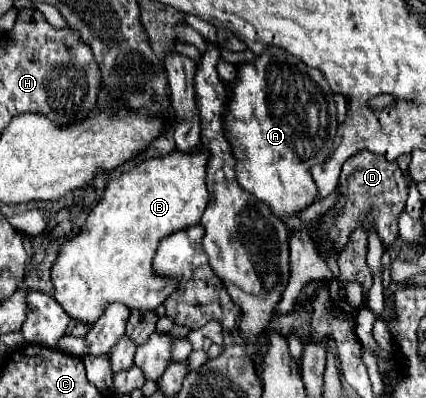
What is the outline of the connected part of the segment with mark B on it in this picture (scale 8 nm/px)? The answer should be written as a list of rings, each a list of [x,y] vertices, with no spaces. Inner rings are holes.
[[[204,145],[200,147],[200,151],[194,153],[172,151],[162,155],[160,159],[148,159],[128,173],[110,177],[106,193],[100,203],[88,213],[86,225],[62,243],[60,253],[52,265],[54,299],[64,307],[70,319],[94,325],[110,303],[124,303],[130,311],[154,311],[176,289],[176,281],[160,279],[154,275],[152,259],[160,239],[178,229],[200,223],[200,217],[206,209],[204,167],[208,155],[210,153]]]

